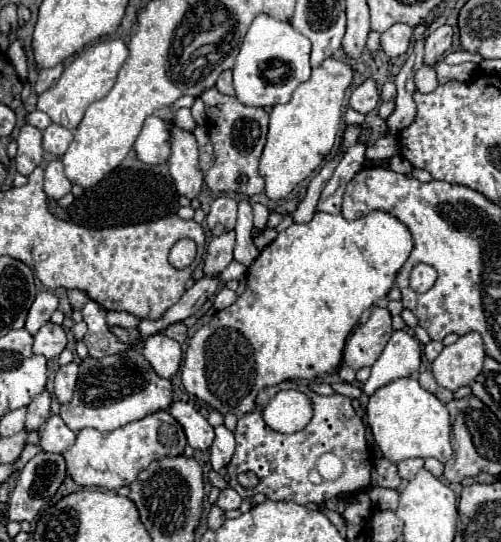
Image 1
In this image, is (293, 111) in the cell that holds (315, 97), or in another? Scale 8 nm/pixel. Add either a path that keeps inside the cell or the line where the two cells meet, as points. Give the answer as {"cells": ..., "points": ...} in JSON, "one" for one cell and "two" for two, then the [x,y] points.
{"cells":"one","points":[[306,107]]}

